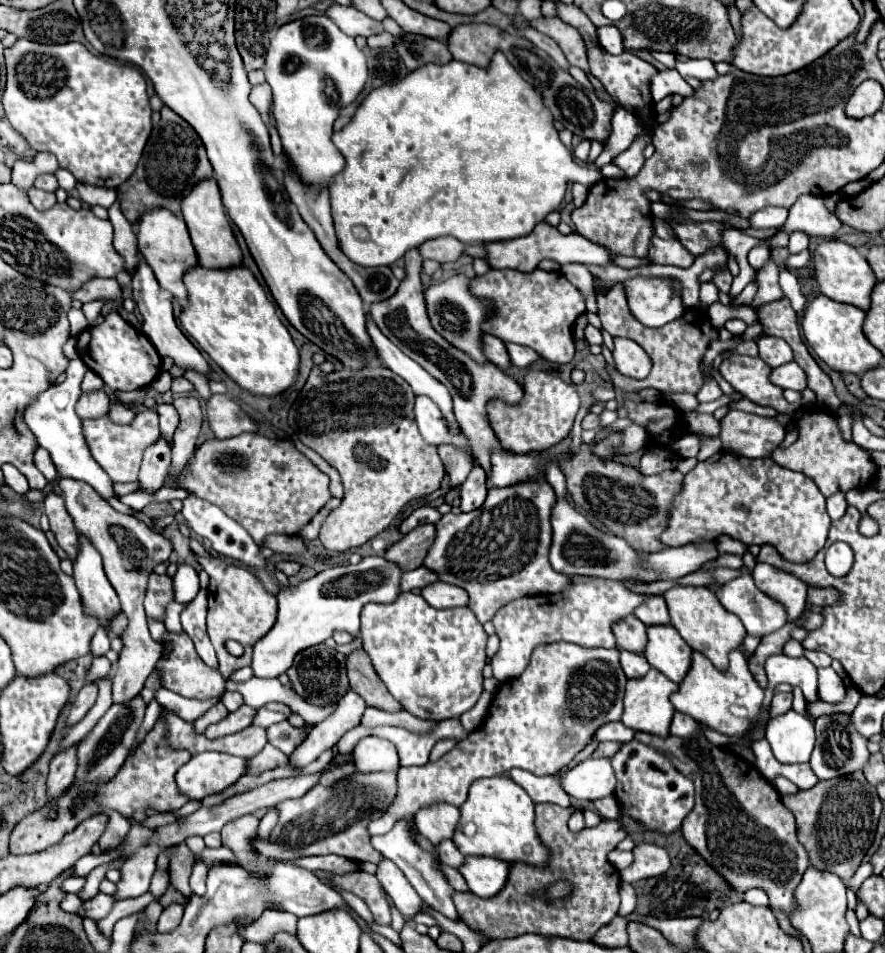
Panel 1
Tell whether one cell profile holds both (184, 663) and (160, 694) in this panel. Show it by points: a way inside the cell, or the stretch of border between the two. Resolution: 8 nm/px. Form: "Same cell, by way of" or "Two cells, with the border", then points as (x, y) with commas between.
Two cells, with the border (162, 686), (186, 699), (198, 699), (198, 701), (207, 701), (207, 699), (214, 699), (222, 695)

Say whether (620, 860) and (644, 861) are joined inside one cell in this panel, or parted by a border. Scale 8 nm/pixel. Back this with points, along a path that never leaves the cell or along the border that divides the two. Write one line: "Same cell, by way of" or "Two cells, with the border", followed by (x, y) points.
Two cells, with the border (620, 872), (623, 871), (623, 869), (628, 869), (633, 864), (634, 855), (632, 851)

